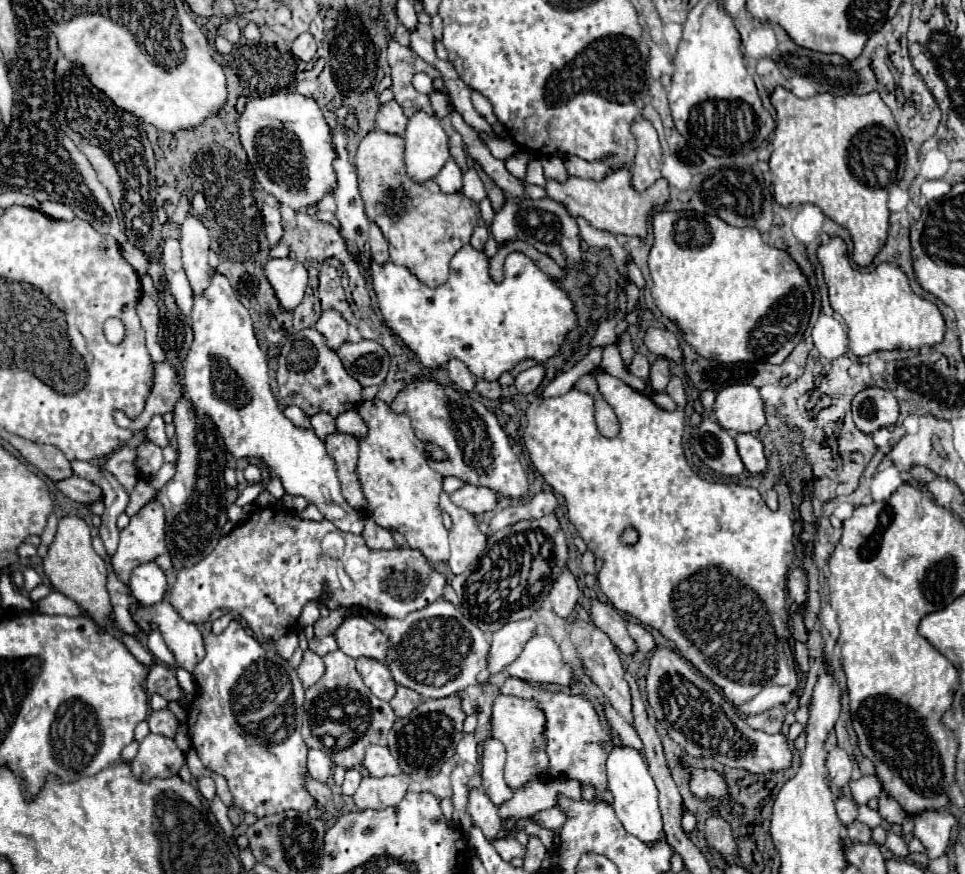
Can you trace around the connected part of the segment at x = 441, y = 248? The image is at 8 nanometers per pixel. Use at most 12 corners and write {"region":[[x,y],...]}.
{"region":[[402,137],[356,153],[368,221],[428,287],[478,225],[464,193],[406,173]]}

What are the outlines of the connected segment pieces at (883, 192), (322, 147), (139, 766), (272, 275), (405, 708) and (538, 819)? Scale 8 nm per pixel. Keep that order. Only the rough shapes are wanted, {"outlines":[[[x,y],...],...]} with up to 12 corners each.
{"outlines":[[[784,87],[770,175],[782,207],[886,243],[904,141],[876,91]],[[252,99],[238,133],[256,179],[298,211],[334,189],[314,99]],[[150,733],[130,763],[136,779],[178,775],[184,753],[174,739]],[[290,257],[270,259],[264,275],[284,311],[302,301],[308,271]],[[400,685],[390,705],[398,717],[406,717],[420,705],[414,689]],[[558,807],[540,811],[534,823],[556,833],[568,815]]]}

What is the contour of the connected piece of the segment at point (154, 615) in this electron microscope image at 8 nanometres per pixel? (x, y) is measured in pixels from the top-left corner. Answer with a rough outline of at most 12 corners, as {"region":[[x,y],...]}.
{"region":[[170,603],[136,605],[144,631],[154,621],[188,671],[204,657],[200,629],[186,623]]}

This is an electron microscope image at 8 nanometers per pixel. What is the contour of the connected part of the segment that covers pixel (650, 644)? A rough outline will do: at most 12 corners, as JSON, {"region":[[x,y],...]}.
{"region":[[628,623],[628,633],[638,651],[656,647],[652,635],[638,623]]}

